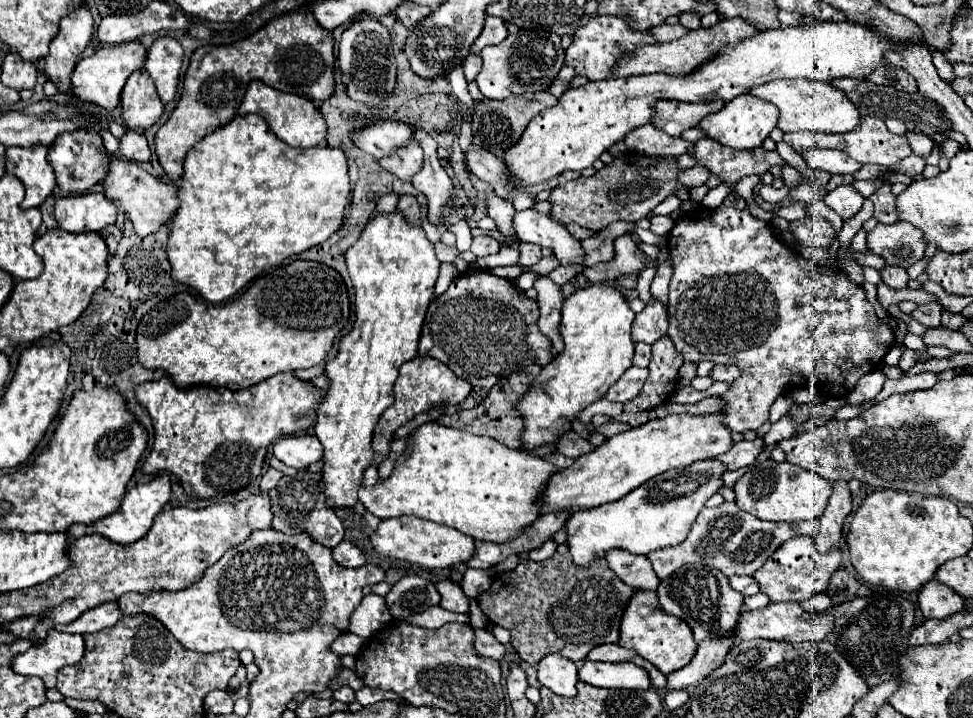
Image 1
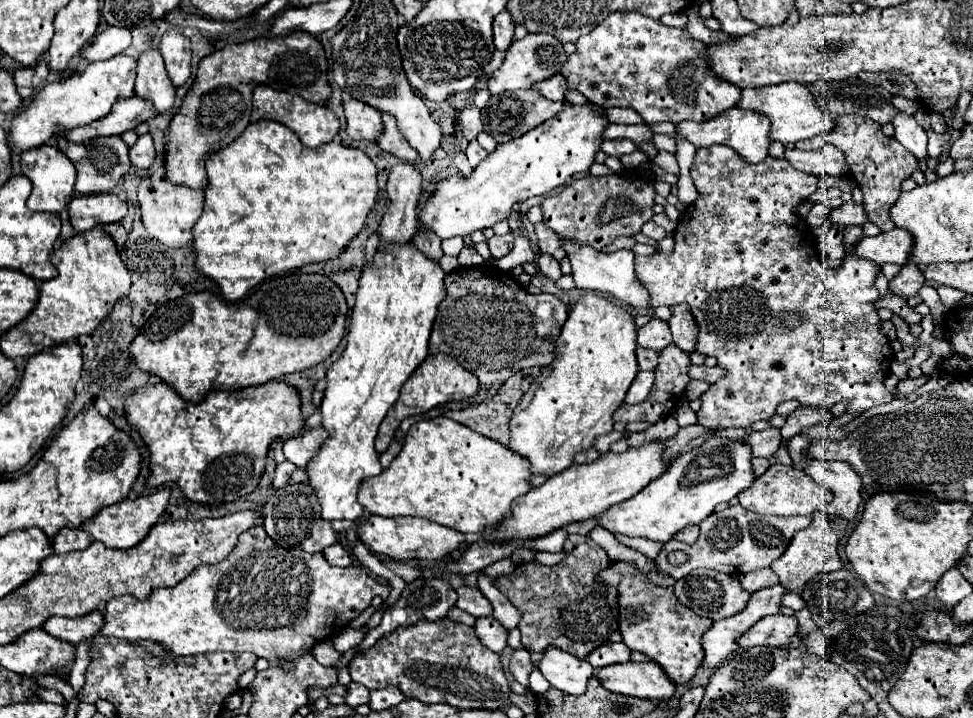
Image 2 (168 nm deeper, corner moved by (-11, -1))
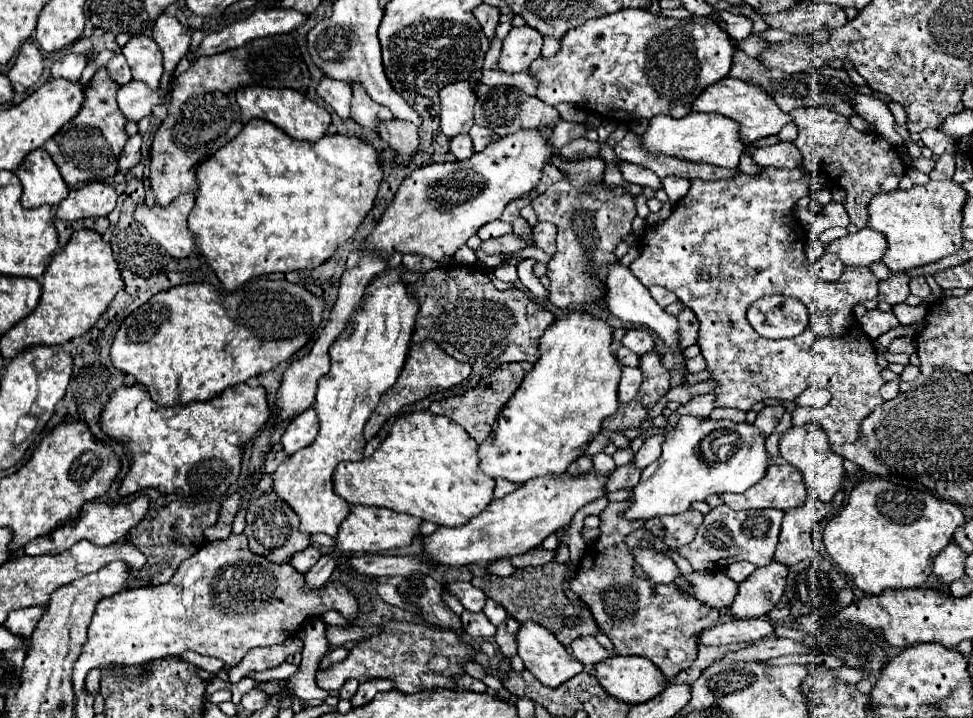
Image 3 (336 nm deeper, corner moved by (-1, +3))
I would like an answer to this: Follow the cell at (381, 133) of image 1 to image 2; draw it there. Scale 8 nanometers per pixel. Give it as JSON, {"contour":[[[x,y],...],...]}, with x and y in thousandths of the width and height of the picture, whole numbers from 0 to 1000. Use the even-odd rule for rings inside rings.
{"contour":[[[359,139],[353,145],[357,162],[357,187],[361,195],[387,198],[394,184],[392,156],[381,150],[379,145],[371,145],[369,139]]]}

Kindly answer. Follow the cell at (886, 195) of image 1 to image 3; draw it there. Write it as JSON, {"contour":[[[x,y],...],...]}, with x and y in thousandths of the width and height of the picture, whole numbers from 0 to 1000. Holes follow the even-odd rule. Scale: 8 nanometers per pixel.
{"contour":[[[842,148],[842,150],[819,150],[811,162],[815,164],[815,170],[819,173],[819,181],[821,181],[821,189],[815,201],[821,206],[821,212],[827,220],[825,223],[827,240],[831,240],[836,245],[850,245],[850,248],[858,251],[871,267],[866,287],[868,287],[875,309],[881,318],[889,318],[891,315],[891,284],[893,284],[893,279],[903,267],[922,265],[924,251],[930,242],[930,228],[928,228],[926,217],[922,214],[922,209],[908,189],[901,189],[897,184],[883,184],[873,173],[873,167],[868,162],[864,162],[852,150],[846,150],[846,148]]]}

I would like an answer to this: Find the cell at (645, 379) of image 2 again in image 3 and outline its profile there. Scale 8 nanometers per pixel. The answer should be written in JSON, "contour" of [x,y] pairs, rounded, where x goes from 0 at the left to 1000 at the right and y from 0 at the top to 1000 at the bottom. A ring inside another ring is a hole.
{"contour":[[[640,513],[636,529],[636,560],[649,560],[659,538],[659,515],[657,513]]]}

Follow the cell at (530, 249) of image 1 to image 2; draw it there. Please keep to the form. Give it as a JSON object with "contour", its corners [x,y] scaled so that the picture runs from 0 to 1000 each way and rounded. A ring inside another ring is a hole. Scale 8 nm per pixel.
{"contour":[[[560,309],[550,312],[550,323],[552,323],[552,329],[554,329],[554,340],[552,340],[552,343],[554,343],[554,351],[556,351],[556,354],[564,354],[564,357],[568,357],[568,359],[572,359],[572,362],[581,359],[579,345],[575,345],[577,340],[575,340],[572,329],[562,318]]]}

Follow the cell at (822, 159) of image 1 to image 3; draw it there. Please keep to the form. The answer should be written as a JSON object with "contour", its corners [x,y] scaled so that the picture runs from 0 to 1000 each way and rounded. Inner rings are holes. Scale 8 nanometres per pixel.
{"contour":[[[799,198],[794,203],[766,203],[766,212],[772,214],[774,226],[780,231],[794,231],[794,234],[821,234],[823,231],[823,212],[815,203],[815,198]]]}

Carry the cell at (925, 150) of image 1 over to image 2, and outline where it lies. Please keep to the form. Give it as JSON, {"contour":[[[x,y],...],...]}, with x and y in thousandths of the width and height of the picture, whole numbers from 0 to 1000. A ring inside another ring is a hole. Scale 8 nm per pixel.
{"contour":[[[922,159],[918,164],[918,173],[920,173],[920,192],[947,226],[953,226],[955,223],[955,214],[953,214],[953,198],[955,198],[955,189],[953,184],[940,170],[938,162],[934,159]]]}

